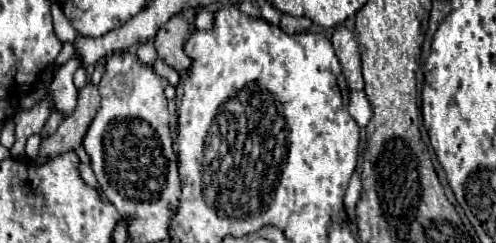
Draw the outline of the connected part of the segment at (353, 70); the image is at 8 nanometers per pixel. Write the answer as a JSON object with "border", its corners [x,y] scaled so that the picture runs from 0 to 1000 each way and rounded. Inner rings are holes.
{"border":[[[681,107],[669,140],[669,189],[685,247],[690,305],[698,313],[698,337],[708,374],[726,374],[734,362],[730,296],[726,296],[726,198],[714,132],[706,132],[698,107]]]}

